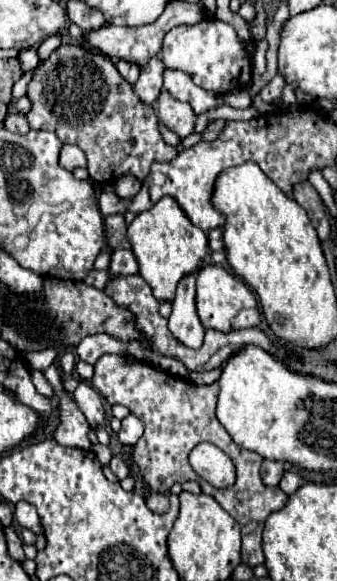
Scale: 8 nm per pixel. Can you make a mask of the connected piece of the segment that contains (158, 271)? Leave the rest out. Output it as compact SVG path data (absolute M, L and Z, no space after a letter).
M162 197L154 207L138 213L128 225L128 241L140 265L140 275L152 287L152 293L160 303L174 301L178 281L192 273L208 253L206 233L192 225L192 221L172 197Z

